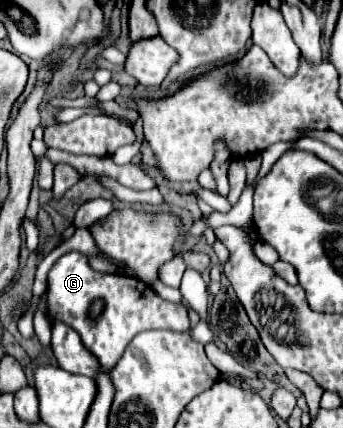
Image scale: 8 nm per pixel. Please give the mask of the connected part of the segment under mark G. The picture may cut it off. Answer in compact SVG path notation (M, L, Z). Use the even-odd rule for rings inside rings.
M67 252L63 254L49 270L47 274L47 316L51 322L63 322L67 326L71 326L83 340L83 344L99 358L99 364L103 370L111 370L119 358L123 356L123 350L127 348L127 344L143 330L170 330L173 332L187 332L189 330L189 318L187 318L187 308L183 304L173 304L167 302L163 298L159 298L153 288L149 288L145 282L133 278L133 276L111 276L105 272L97 272L91 268L87 256L79 254L79 252ZM95 298L103 298L105 300L105 312L101 314L101 318L97 322L91 322L87 316L89 304Z

